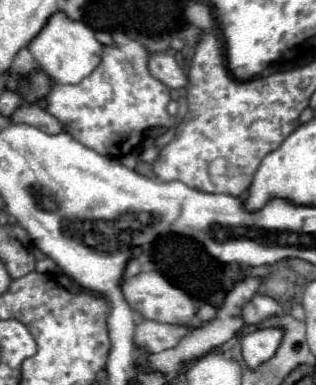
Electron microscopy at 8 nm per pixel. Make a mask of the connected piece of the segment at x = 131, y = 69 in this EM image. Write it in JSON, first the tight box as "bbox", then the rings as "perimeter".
{"bbox":[47,33,177,157],"perimeter":[[[125,33],[111,35],[115,43],[103,47],[101,65],[77,85],[57,83],[47,97],[47,111],[85,147],[101,155],[123,157],[141,143],[147,129],[173,127],[177,119],[167,113],[169,87],[149,73],[149,51]]]}

